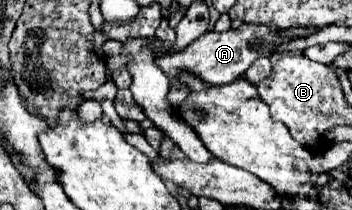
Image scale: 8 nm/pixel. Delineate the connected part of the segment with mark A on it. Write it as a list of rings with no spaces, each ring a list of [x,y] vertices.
[[[241,24],[237,30],[231,28],[227,32],[207,32],[205,36],[201,36],[201,40],[191,42],[183,52],[179,52],[179,54],[161,54],[155,60],[157,60],[159,68],[169,76],[171,104],[179,106],[179,102],[185,100],[185,96],[187,96],[187,88],[183,88],[179,84],[179,72],[189,70],[191,74],[199,76],[203,82],[215,84],[215,86],[229,84],[235,78],[239,78],[241,74],[245,74],[245,70],[259,56],[273,56],[275,48],[279,44],[287,44],[287,42],[293,42],[293,40],[295,38],[285,38],[281,28],[271,28],[267,24]]]

